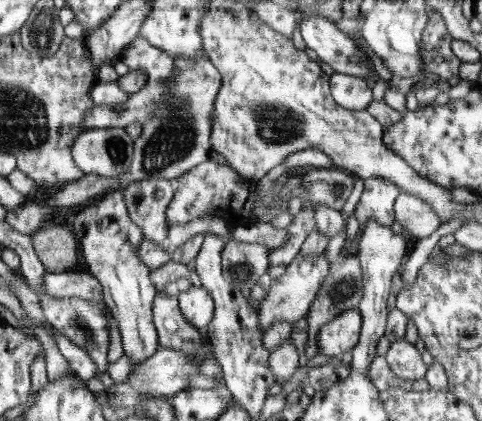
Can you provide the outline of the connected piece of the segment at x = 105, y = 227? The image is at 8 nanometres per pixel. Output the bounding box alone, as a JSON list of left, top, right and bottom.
[71,190,159,371]

